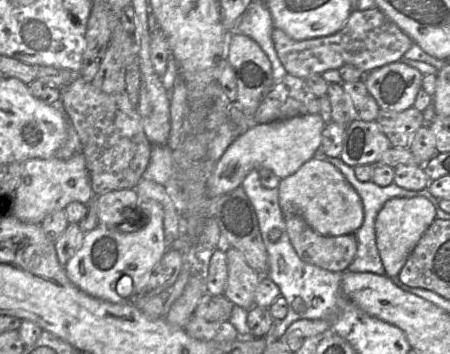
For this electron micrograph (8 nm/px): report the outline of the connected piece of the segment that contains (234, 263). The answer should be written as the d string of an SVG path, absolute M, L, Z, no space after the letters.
M229 248L226 252L228 278L224 295L235 305L250 310L254 305L261 275L245 261L241 252Z

